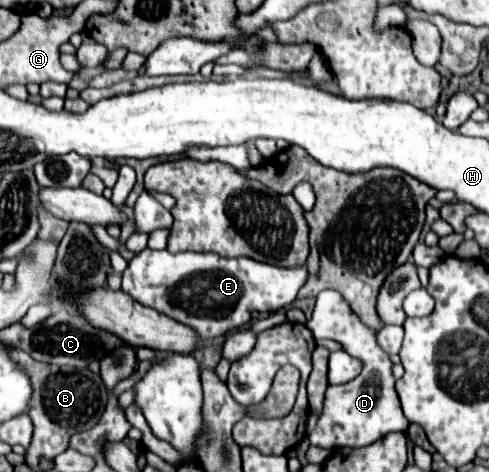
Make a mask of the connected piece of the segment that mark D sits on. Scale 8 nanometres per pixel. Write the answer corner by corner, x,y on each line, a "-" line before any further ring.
322,290
316,296
314,312
312,318
306,322
306,326
314,334
314,338
332,338
340,342
350,356
362,360
364,364
362,372
354,380
340,386
330,386
330,390
326,392
318,426
308,434
310,444
328,450
338,446
358,448
358,446
368,446
390,432
406,432
410,422
406,420
400,408
400,400
394,390
392,360
376,340
378,332
366,326
360,320
360,316
352,312
348,302
336,290

